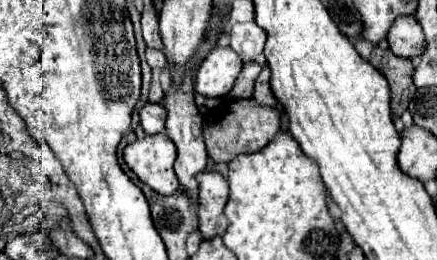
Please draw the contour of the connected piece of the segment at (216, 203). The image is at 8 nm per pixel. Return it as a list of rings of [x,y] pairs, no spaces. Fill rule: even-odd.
[[[202,171],[198,181],[198,221],[204,239],[224,235],[228,219],[224,217],[224,205],[228,201],[228,181],[216,171]]]

